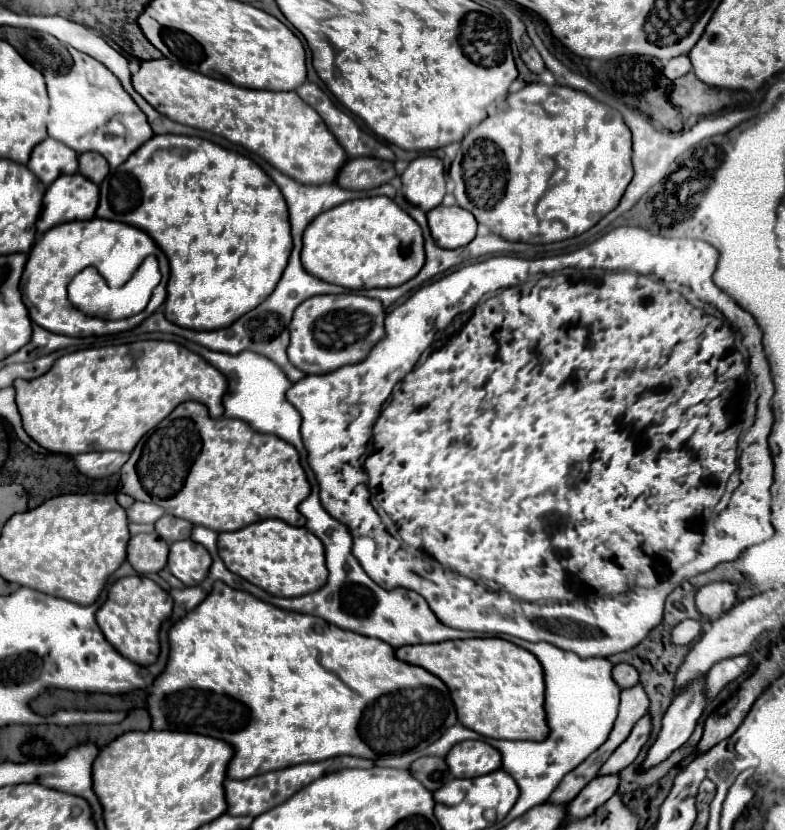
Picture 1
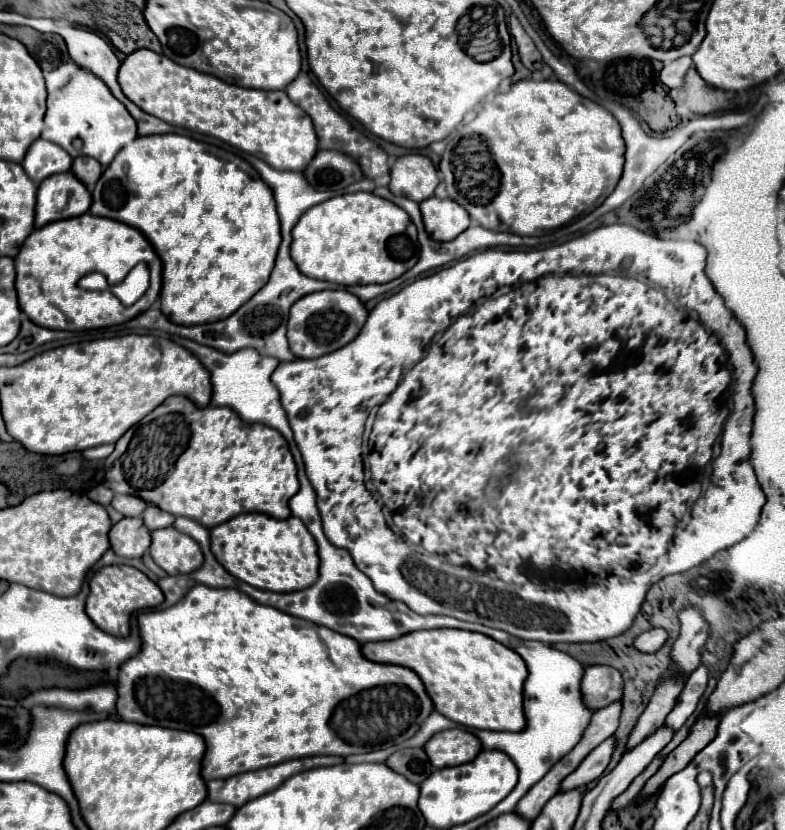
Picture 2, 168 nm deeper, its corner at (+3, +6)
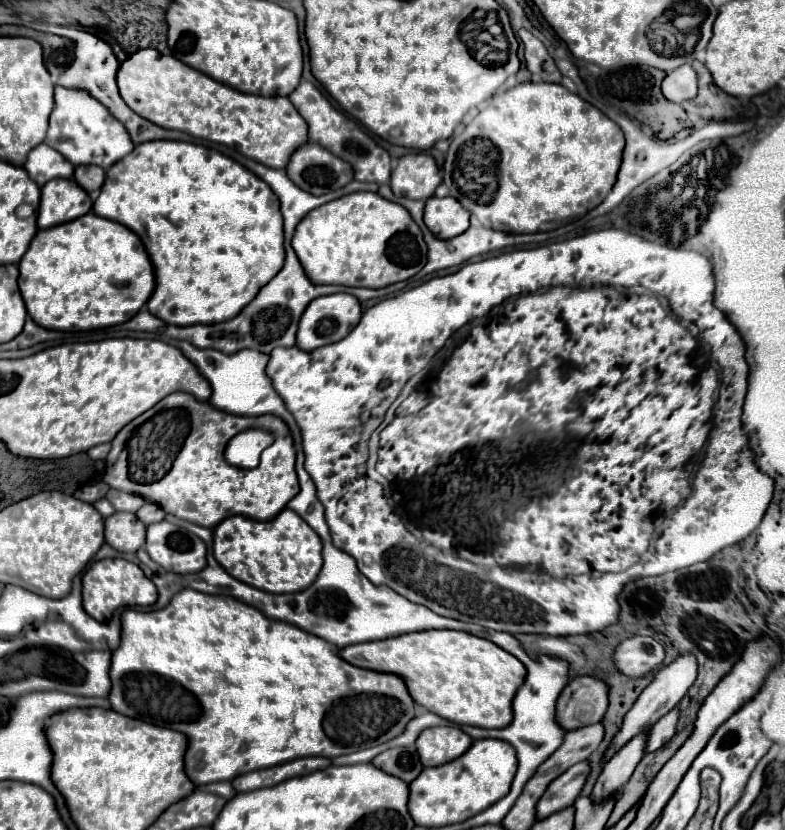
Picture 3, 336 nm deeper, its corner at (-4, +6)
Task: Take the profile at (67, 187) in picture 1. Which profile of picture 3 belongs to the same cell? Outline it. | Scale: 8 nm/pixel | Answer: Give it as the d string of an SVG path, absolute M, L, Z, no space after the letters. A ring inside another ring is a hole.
M53 179L41 187L41 205L37 225L49 229L87 215L93 199L75 179Z

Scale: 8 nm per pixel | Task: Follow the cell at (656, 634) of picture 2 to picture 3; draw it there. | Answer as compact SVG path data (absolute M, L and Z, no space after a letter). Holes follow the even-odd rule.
M637 635L625 639L615 651L615 663L619 671L631 677L641 677L643 673L655 671L663 659L665 659L665 651L661 643L651 637Z

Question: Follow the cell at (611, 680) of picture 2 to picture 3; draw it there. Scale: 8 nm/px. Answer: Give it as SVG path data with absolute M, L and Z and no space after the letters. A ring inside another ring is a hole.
M575 677L557 701L557 719L571 731L577 727L599 723L609 707L607 683L595 677Z

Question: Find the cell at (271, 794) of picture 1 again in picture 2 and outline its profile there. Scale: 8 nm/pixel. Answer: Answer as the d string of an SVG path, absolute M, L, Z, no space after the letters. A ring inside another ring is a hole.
M302 757L302 759L292 759L292 761L284 761L280 765L272 765L272 767L264 767L264 769L258 769L258 771L248 771L248 773L242 773L242 775L234 775L234 777L228 777L228 779L216 779L216 781L208 781L206 787L208 787L208 799L210 801L216 801L216 803L230 803L230 805L236 805L236 807L242 807L244 803L264 795L264 793L270 793L272 789L276 789L278 785L282 785L288 777L296 775L296 773L302 773L302 771L308 771L312 767L324 767L324 765L338 765L342 763L344 759L342 757Z

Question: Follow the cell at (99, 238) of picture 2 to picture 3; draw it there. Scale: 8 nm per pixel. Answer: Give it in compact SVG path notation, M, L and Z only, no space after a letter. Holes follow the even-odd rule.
M87 213L75 221L37 231L27 253L19 261L19 271L19 289L27 305L27 313L37 325L55 331L91 331L121 325L135 317L155 291L153 263L141 239L127 227L95 213ZM121 283L129 283L129 287L121 289Z

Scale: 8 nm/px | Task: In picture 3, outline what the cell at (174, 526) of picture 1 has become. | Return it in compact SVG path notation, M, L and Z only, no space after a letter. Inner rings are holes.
M147 503L147 505L143 505L143 509L139 509L137 517L141 521L145 521L145 525L151 525L151 523L163 521L165 519L165 511L159 505L155 505L155 503Z

